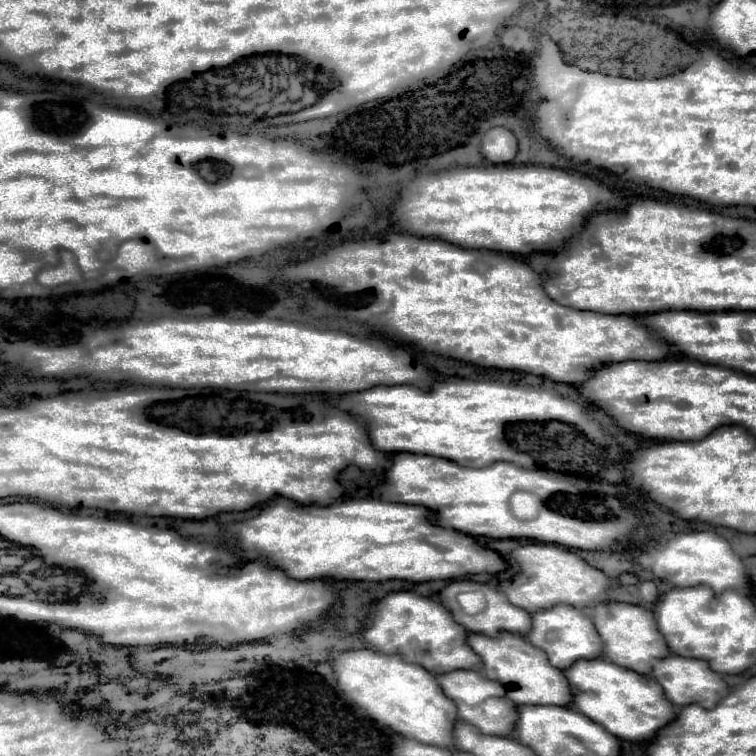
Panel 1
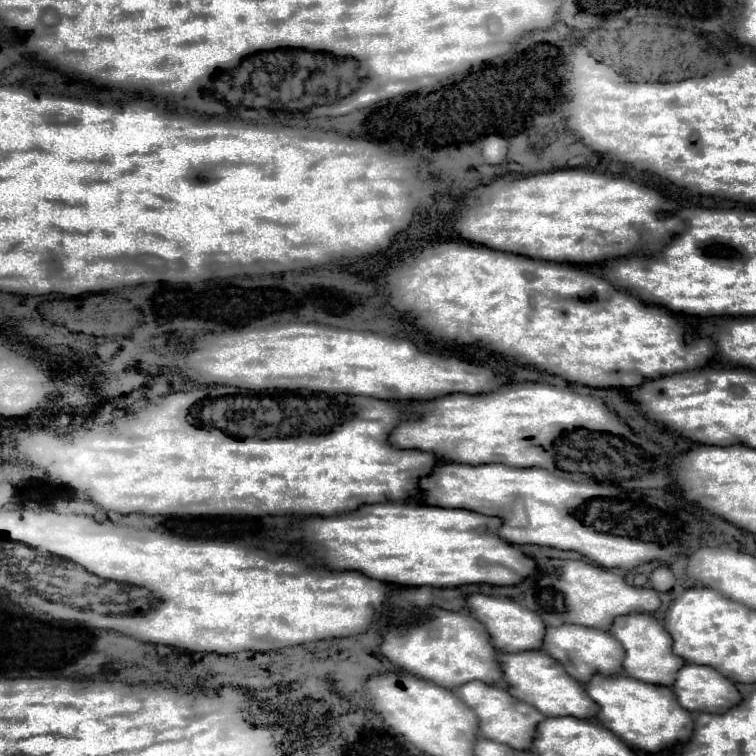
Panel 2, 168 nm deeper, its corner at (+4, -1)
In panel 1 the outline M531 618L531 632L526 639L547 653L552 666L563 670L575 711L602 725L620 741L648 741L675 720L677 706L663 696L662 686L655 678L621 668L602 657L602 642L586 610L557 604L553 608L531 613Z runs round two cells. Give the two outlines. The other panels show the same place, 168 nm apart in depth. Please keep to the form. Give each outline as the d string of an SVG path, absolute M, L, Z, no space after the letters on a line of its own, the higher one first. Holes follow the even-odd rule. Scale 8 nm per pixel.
M557 604L553 608L531 613L531 618L531 632L527 634L526 639L531 645L547 653L552 666L564 670L578 659L602 657L602 642L586 610L572 609L572 605Z
M603 657L578 659L563 672L572 693L572 708L602 725L620 741L648 741L675 720L677 706L663 696L662 686L655 678L621 668Z

